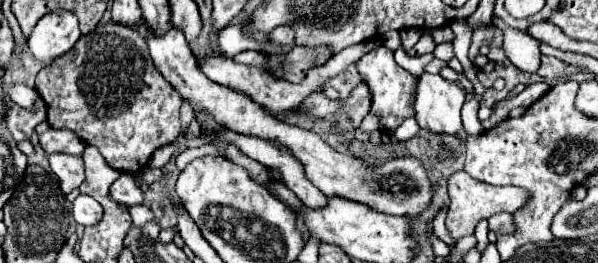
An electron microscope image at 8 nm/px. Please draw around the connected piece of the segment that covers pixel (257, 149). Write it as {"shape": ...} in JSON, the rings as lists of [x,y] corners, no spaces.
{"shape":[[[224,131],[222,139],[230,139],[232,143],[238,143],[242,153],[260,161],[266,167],[276,169],[282,175],[282,181],[286,183],[286,187],[290,187],[306,207],[312,207],[312,209],[324,207],[326,197],[322,195],[322,191],[318,191],[318,187],[314,187],[304,177],[306,173],[304,173],[302,163],[290,153],[288,147],[282,147],[282,145],[278,147],[276,141],[254,137],[254,135],[236,137],[236,133],[232,133],[232,131]]]}

